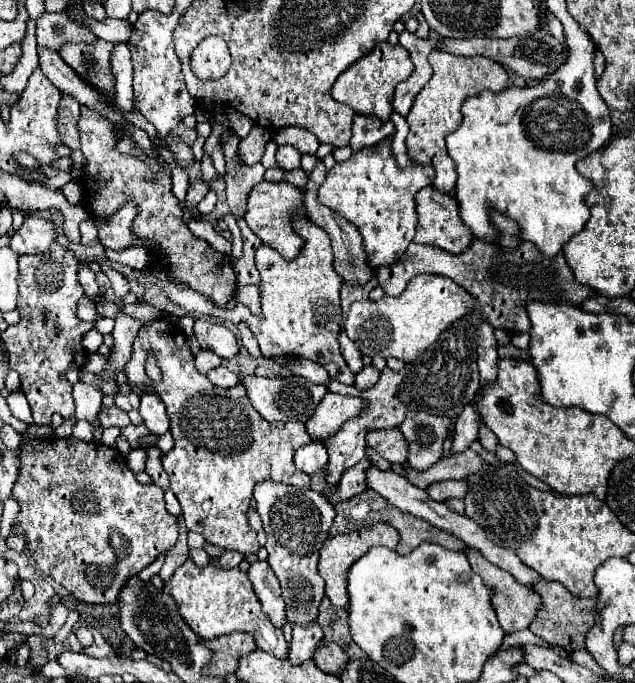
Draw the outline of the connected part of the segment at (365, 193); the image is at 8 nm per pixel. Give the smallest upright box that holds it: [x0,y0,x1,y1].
[318,136,434,266]

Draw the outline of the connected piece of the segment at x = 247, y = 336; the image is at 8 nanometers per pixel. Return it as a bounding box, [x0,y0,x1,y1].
[238,322,264,360]

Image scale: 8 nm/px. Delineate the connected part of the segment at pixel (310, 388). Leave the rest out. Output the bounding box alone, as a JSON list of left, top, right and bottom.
[244,376,328,422]

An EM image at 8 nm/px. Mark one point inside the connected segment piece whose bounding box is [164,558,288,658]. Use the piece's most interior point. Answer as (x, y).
(216, 602)

